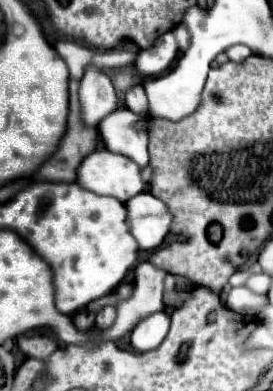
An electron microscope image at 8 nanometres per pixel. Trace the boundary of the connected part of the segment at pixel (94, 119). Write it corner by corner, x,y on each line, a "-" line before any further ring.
89,66
79,86
81,122
85,126
97,126
105,116
119,108
119,98
111,78
99,68

